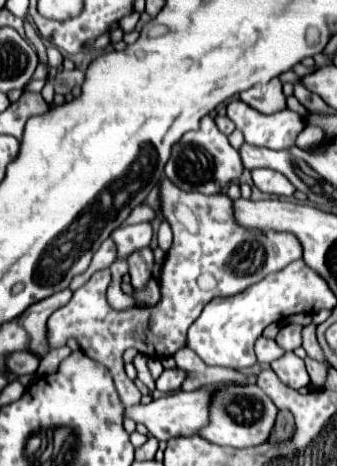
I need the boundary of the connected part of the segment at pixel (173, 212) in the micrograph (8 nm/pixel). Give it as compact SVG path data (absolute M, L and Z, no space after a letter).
M164 177L162 183L160 183L160 209L162 209L164 219L172 227L174 241L172 241L172 247L168 249L164 265L162 265L162 275L160 275L160 295L162 297L156 305L132 307L132 309L126 309L126 311L112 309L106 301L106 289L108 289L112 277L110 277L108 269L102 269L102 271L96 271L90 277L90 281L84 283L78 291L74 291L68 305L54 311L52 317L48 319L50 347L52 349L62 347L62 345L66 345L68 337L74 337L80 343L80 349L90 359L102 363L110 371L114 385L116 385L125 407L132 407L132 405L139 403L142 396L134 381L124 373L122 355L124 355L126 349L134 347L142 355L156 357L156 359L172 357L176 351L186 347L186 331L192 325L192 321L202 313L202 309L208 301L212 301L214 297L230 297L230 295L242 293L250 285L262 281L266 275L276 273L276 271L284 269L288 263L302 257L302 245L300 245L300 241L296 241L296 235L280 233L280 231L246 229L246 227L238 225L236 219L234 219L232 199L228 199L226 195L206 197L206 195L200 195L200 193L186 193L186 191L178 189L174 183L170 183L168 177Z

